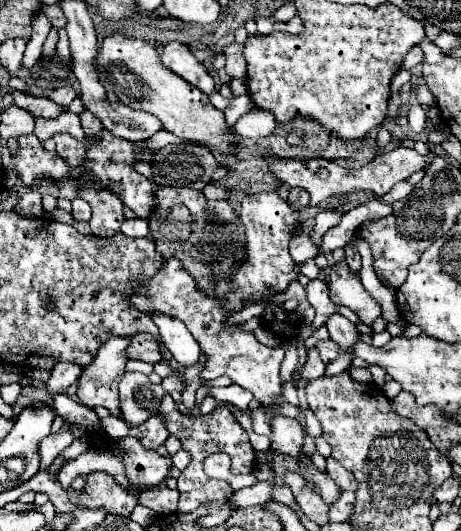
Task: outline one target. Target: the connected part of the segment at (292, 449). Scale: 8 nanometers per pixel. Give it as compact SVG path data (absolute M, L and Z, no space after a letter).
M273 414L271 416L271 448L279 454L291 456L297 462L301 462L303 458L303 426L299 424L299 420L293 418L285 418L281 414Z

